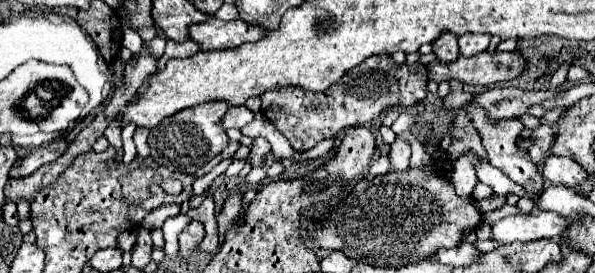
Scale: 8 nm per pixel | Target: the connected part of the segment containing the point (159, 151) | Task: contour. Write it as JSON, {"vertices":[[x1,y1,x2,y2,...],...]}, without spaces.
{"vertices":[[207,101,203,105,183,109,167,117,167,121,161,121,157,127,153,127,149,135,149,147,155,163,165,165,171,171,197,173,207,161,217,157,229,143,229,137,221,125,223,115,227,113,229,107,231,105,227,105,227,101]]}

